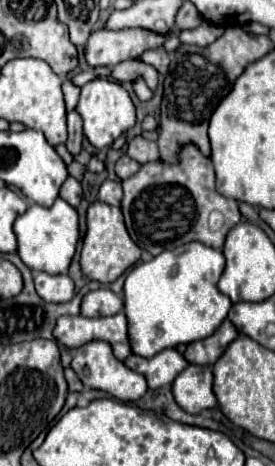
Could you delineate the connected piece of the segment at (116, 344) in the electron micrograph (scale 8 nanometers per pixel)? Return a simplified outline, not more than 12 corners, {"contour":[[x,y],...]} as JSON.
{"contour":[[60,317],[56,341],[72,349],[102,339],[132,355],[128,319]]}

